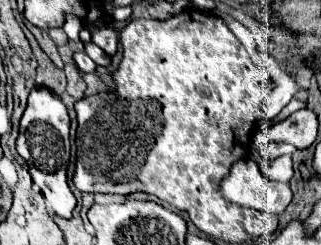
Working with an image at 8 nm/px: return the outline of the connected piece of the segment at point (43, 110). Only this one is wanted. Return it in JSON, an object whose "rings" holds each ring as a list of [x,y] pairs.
{"rings":[[[34,88],[28,96],[28,106],[20,122],[20,136],[16,142],[18,154],[26,160],[32,180],[38,184],[40,192],[52,206],[52,210],[62,218],[72,218],[76,198],[68,186],[66,168],[70,158],[70,116],[64,102],[46,88]]]}

